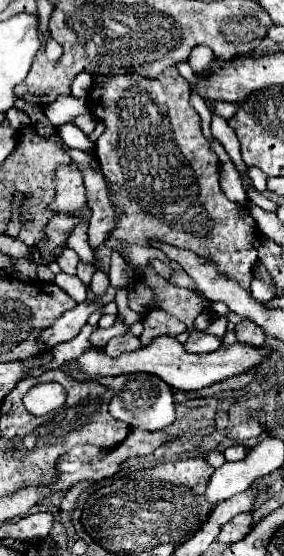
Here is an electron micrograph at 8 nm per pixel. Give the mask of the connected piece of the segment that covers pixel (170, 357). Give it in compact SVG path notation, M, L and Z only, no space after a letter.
M161 336L155 338L149 346L139 346L133 352L125 352L117 358L111 358L109 354L105 354L99 348L89 348L85 350L79 358L75 358L75 366L81 374L85 374L87 378L93 376L119 376L119 374L131 374L131 372L147 372L147 374L155 374L161 376L167 384L171 384L177 390L187 390L187 392L195 392L195 390L203 390L209 388L225 378L231 378L235 374L247 372L249 368L253 368L257 362L263 360L267 352L253 348L249 344L233 344L233 346L225 347L223 343L217 352L209 352L209 354L189 354L183 350L183 346L171 338L171 336Z

